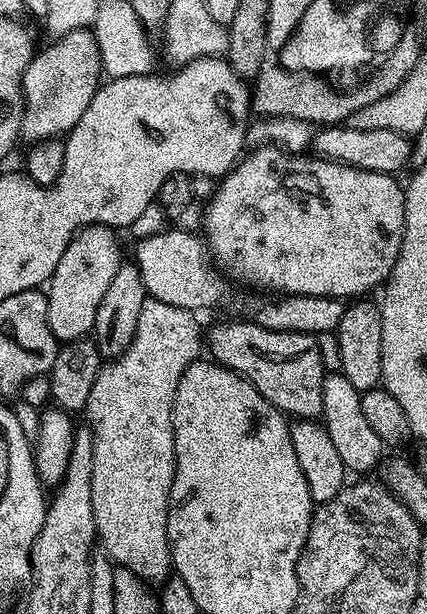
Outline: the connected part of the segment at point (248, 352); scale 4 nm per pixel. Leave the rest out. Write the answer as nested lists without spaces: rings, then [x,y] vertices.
[[[251,320],[220,322],[207,327],[206,350],[211,361],[242,375],[257,392],[286,416],[296,420],[316,420],[322,415],[322,384],[326,377],[317,335],[278,332],[262,328]]]

